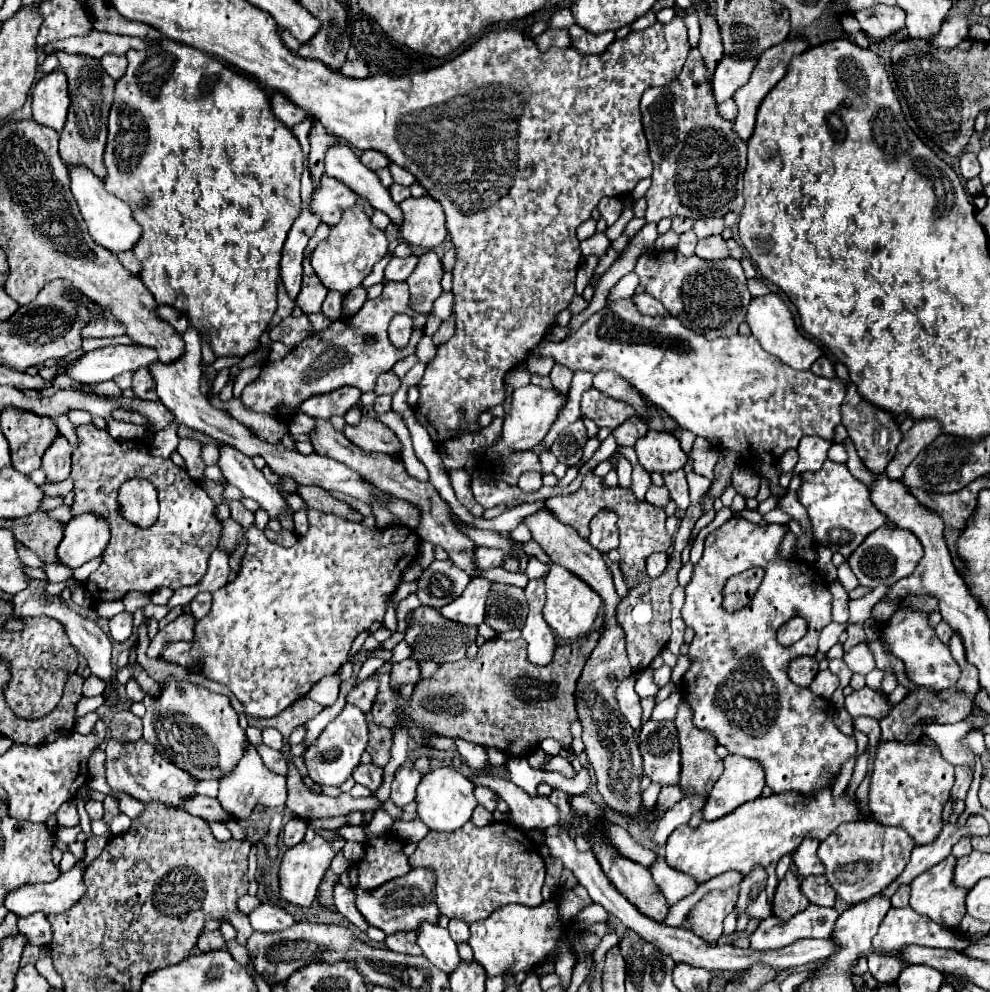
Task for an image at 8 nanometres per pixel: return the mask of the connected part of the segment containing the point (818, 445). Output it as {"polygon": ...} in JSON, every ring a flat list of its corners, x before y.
{"polygon":[[802,437,798,445,798,463,794,467,794,475,804,471,818,471,822,463,826,461,826,451,830,447,830,441,824,441,820,437]]}

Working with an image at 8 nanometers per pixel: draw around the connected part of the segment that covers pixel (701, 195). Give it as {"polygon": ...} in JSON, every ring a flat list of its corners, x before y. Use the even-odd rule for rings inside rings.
{"polygon":[[696,47,688,51,684,69,682,73,678,73,676,81,668,83,666,87,650,87,644,91,640,101,640,113,642,113,642,125,648,139,648,147,650,147,650,157,654,163,652,185,644,195,648,203,646,217,644,217,646,223,650,221,658,223,664,217,676,217,676,215,702,219,702,217,724,217,730,211,734,213,742,211,742,205,744,205,742,175,746,169,746,143,740,141,740,137,736,137,736,131,732,129,732,121,720,117,718,103,708,83,704,57,700,57,700,51],[660,135,672,135,672,145,662,147]]}

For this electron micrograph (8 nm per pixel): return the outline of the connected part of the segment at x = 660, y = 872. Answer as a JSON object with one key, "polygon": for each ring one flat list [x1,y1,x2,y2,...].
{"polygon":[[658,855,648,869,652,873,654,883,662,891,664,899,670,903,678,903,698,887,698,883,692,877,686,877,684,873,676,873,676,869,668,867,662,855]]}

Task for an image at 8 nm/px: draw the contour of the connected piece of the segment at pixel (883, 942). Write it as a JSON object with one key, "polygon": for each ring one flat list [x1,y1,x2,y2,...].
{"polygon":[[890,907,888,913,884,915,878,933,872,939,872,949,876,953,898,953,902,947,906,945,926,945,926,947,942,947,942,949,964,949,970,945,970,939,960,935,960,933,948,933,946,929,940,929,940,925,936,925,932,919,916,913,912,907,902,907,902,909,894,909]]}

